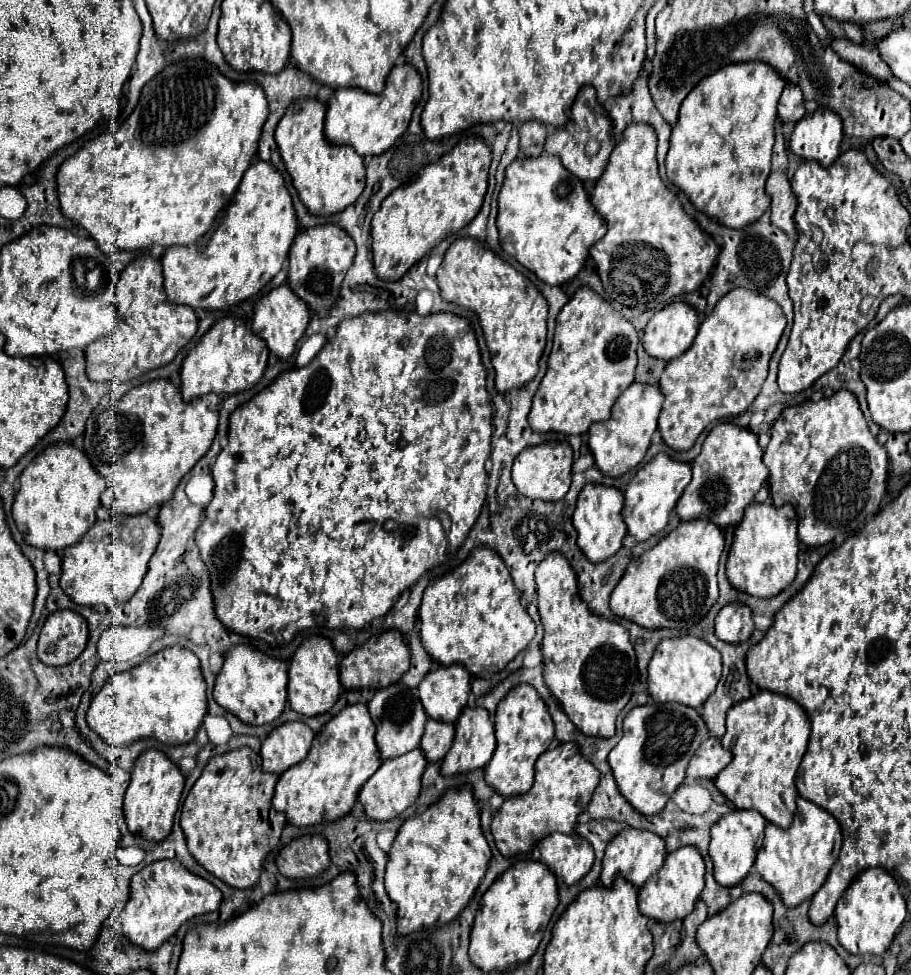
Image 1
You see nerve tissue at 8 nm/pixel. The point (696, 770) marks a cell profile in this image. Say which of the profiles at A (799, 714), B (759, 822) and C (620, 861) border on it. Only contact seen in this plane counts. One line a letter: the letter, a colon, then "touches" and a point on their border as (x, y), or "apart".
A: touches (731, 759)
B: apart
C: apart

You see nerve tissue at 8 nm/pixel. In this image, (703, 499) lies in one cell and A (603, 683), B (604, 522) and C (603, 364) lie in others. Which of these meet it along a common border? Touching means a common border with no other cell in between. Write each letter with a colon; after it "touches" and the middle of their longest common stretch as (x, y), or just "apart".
A: apart
B: apart
C: apart

